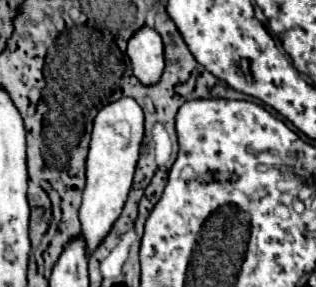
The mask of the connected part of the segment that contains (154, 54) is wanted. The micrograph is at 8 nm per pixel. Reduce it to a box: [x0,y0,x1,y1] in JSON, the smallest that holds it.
[127,26,163,84]

